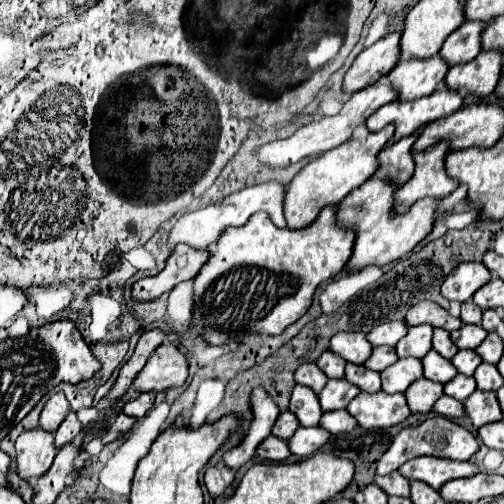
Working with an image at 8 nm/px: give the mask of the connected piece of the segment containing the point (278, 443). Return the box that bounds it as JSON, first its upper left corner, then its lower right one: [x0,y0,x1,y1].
[255,436,291,462]

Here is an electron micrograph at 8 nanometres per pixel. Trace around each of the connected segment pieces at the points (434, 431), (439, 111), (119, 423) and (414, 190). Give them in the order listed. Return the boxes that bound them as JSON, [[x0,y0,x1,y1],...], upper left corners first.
[[377,416,479,476],[367,88,463,142],[101,414,135,444],[395,142,459,212]]

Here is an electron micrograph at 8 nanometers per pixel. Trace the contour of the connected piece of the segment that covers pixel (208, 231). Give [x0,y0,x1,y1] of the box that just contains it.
[169,180,287,248]

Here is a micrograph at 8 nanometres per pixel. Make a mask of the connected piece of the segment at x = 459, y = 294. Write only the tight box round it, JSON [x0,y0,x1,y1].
[441,262,491,302]

